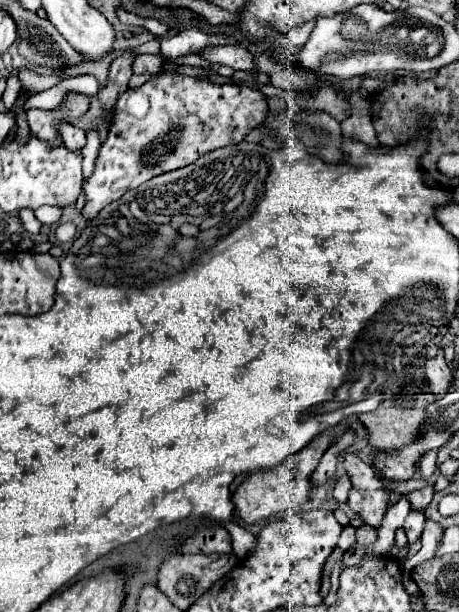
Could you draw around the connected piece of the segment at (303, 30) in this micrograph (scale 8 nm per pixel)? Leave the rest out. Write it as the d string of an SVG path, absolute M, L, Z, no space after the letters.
M310 21L310 23L306 23L306 25L300 25L300 27L292 33L292 37L295 36L295 45L302 47L308 40L310 33L312 33L312 29L314 29L314 21Z

